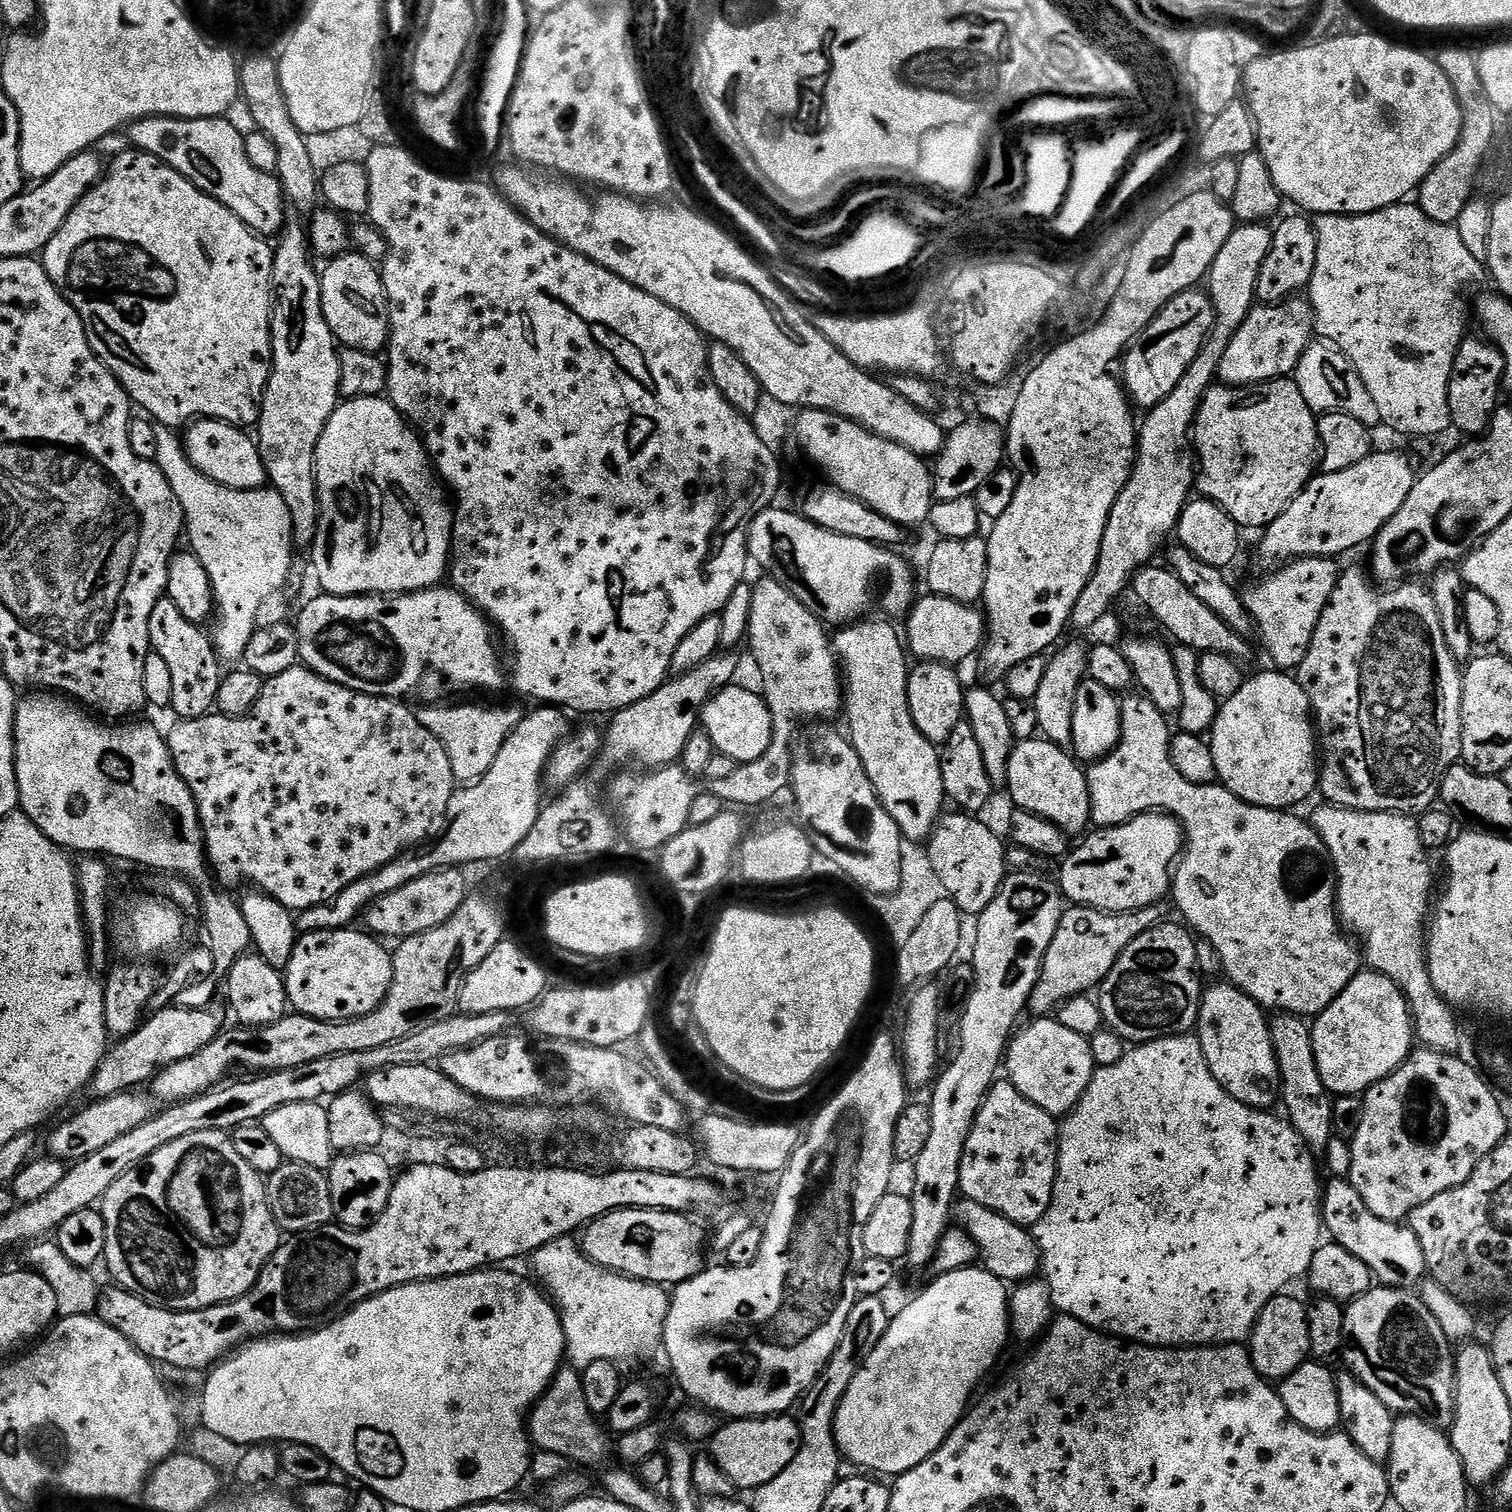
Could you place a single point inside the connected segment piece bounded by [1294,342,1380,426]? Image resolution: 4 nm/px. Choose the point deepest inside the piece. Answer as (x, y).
(1328, 381)

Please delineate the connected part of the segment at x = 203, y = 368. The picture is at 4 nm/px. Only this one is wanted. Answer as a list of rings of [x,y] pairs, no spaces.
[[[139,150],[127,151],[113,164],[107,165],[100,181],[73,206],[72,213],[68,215],[66,222],[62,222],[58,234],[54,234],[54,238],[50,238],[50,242],[44,247],[42,263],[46,274],[82,318],[86,338],[96,357],[116,375],[116,381],[124,387],[129,401],[137,409],[145,408],[149,412],[145,413],[156,424],[180,430],[180,427],[183,429],[197,418],[207,418],[225,420],[227,424],[237,426],[255,425],[260,418],[260,403],[264,400],[264,391],[272,373],[273,245],[268,245],[271,243],[265,237],[247,228],[230,209],[222,206],[222,202],[194,187],[169,164]]]

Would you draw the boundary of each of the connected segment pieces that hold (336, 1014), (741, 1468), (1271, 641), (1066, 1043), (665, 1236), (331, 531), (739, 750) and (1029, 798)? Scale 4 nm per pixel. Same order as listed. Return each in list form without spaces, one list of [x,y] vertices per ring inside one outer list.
[[[337,928],[335,932],[305,932],[303,935],[297,939],[296,945],[294,946],[294,954],[290,958],[290,962],[288,963],[287,968],[283,969],[282,975],[284,977],[284,985],[286,986],[286,990],[288,991],[288,1004],[291,1005],[299,1015],[301,1016],[313,1016],[315,1020],[353,1020],[354,1018],[358,1018],[359,1016],[365,1016],[366,1014],[370,1014],[375,1010],[377,1006],[384,1001],[386,998],[386,994],[390,990],[390,986],[392,985],[392,957],[390,955],[389,949],[384,949],[379,939],[375,935],[369,934],[367,931],[361,930],[361,932],[352,932],[356,930],[349,930],[348,928]]]
[[[781,1414],[778,1416],[762,1416],[759,1418],[732,1418],[725,1426],[717,1427],[715,1434],[710,1441],[710,1459],[730,1478],[737,1489],[755,1490],[764,1487],[794,1458],[800,1449],[800,1426],[791,1415]]]
[[[1327,556],[1318,558],[1302,558],[1289,560],[1287,564],[1269,571],[1265,580],[1257,582],[1253,588],[1243,589],[1242,599],[1252,615],[1258,629],[1258,640],[1264,643],[1268,656],[1275,667],[1280,670],[1295,670],[1306,658],[1306,650],[1310,650],[1310,638],[1314,638],[1314,630],[1318,626],[1318,618],[1322,618],[1322,610],[1326,610],[1326,602],[1330,602],[1330,594],[1334,594],[1334,586],[1338,582],[1342,568],[1335,559]]]
[[[1036,1018],[1025,1032],[1013,1035],[1006,1053],[1006,1072],[1007,1068],[1007,1079],[1026,1099],[1063,1118],[1076,1107],[1092,1080],[1092,1046],[1089,1037],[1066,1030],[1059,1019]]]
[[[623,1208],[600,1216],[582,1232],[584,1253],[598,1266],[635,1280],[675,1286],[694,1278],[706,1267],[704,1232],[691,1215],[662,1210]]]
[[[371,396],[361,400],[344,400],[324,427],[322,438],[316,447],[316,497],[320,499],[320,524],[316,527],[316,538],[310,545],[310,563],[314,576],[320,579],[325,593],[330,596],[395,596],[406,592],[420,592],[424,588],[434,588],[445,579],[450,568],[450,553],[452,551],[452,517],[453,509],[447,495],[436,493],[437,477],[434,475],[432,458],[424,441],[415,428],[400,415],[400,412],[387,398]]]
[[[729,686],[708,699],[702,713],[702,730],[710,734],[717,753],[736,760],[737,765],[749,764],[766,750],[772,741],[772,715],[759,691]]]
[[[1043,738],[1019,741],[1010,754],[1006,791],[1012,795],[1017,809],[1038,814],[1054,822],[1054,826],[1063,832],[1083,833],[1083,828],[1089,827],[1092,803],[1088,793],[1088,777],[1085,769],[1059,744],[1051,744]]]

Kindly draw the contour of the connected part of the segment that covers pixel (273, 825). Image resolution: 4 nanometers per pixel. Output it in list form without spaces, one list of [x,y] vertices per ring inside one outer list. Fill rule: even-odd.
[[[297,666],[290,670],[282,670],[282,674],[277,676],[269,676],[264,681],[264,689],[261,691],[261,696],[258,697],[257,702],[247,713],[243,716],[228,716],[223,714],[209,714],[198,718],[197,720],[180,720],[176,722],[169,732],[166,732],[166,739],[168,742],[168,749],[172,755],[174,766],[178,770],[178,774],[190,786],[190,790],[196,799],[198,806],[198,814],[200,815],[200,825],[204,827],[204,846],[208,854],[208,863],[214,869],[215,875],[219,877],[223,883],[236,884],[239,880],[253,880],[257,889],[263,890],[268,896],[273,896],[278,902],[282,902],[282,906],[292,909],[293,913],[299,914],[306,911],[310,906],[318,906],[325,904],[334,899],[342,890],[346,890],[346,886],[350,886],[354,882],[358,882],[358,878],[362,878],[371,872],[377,872],[382,866],[386,866],[392,860],[397,859],[401,854],[407,853],[415,844],[420,844],[423,840],[428,840],[439,837],[445,831],[448,823],[448,807],[450,806],[450,798],[452,793],[458,787],[458,781],[454,770],[450,766],[450,754],[446,754],[446,746],[442,746],[442,742],[438,742],[438,738],[434,738],[434,734],[430,734],[430,730],[426,730],[426,726],[422,726],[419,715],[415,711],[411,712],[407,708],[407,703],[401,702],[396,698],[389,698],[387,696],[367,696],[364,692],[355,692],[341,684],[330,682],[326,678],[322,678],[316,672],[303,666]]]

